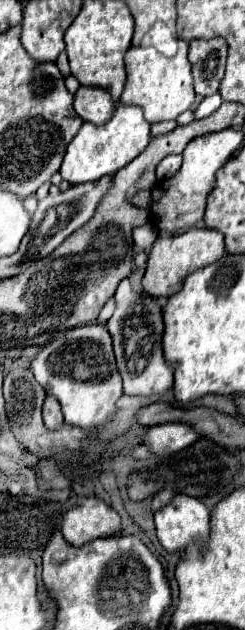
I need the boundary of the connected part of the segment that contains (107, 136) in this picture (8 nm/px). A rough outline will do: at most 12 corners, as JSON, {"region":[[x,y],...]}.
{"region":[[117,104],[107,124],[83,122],[59,172],[101,180],[151,140],[143,108]]}

